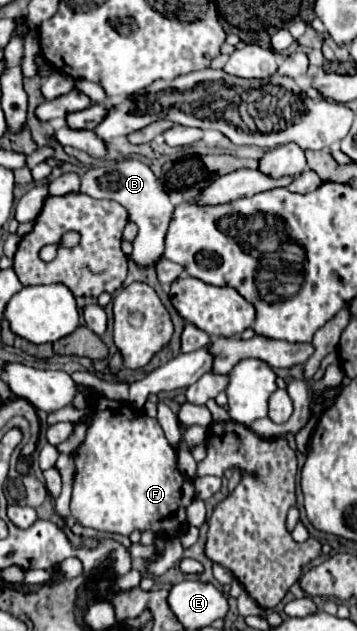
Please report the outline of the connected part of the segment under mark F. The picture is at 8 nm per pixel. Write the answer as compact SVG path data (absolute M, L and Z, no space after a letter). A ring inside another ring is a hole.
M97 395L93 399L91 419L93 423L89 425L87 437L77 447L73 457L77 471L71 497L71 515L77 519L77 523L107 533L131 535L135 529L151 529L155 533L175 537L177 529L183 529L187 525L185 509L193 501L195 489L193 483L179 473L177 451L167 443L157 419L139 413L127 401L111 401L103 395Z

